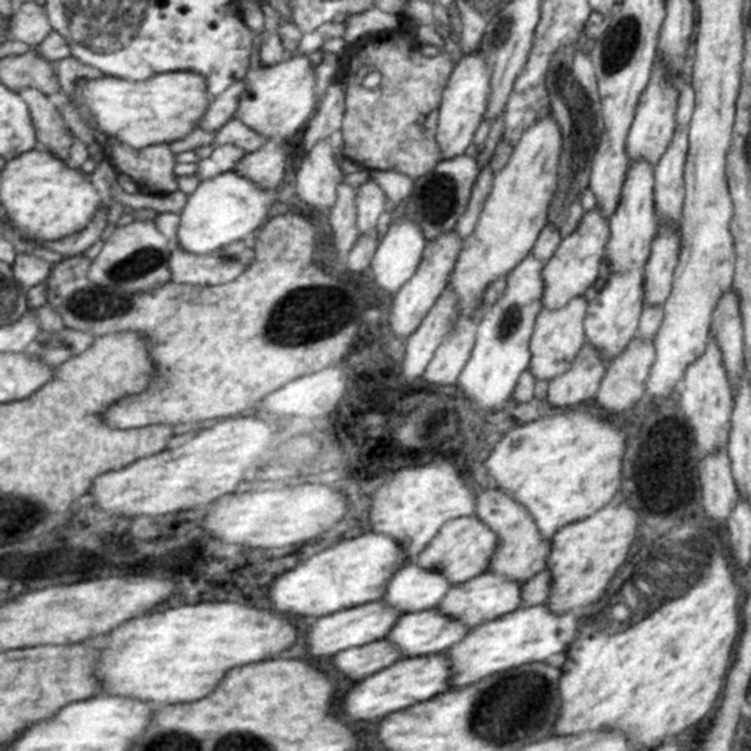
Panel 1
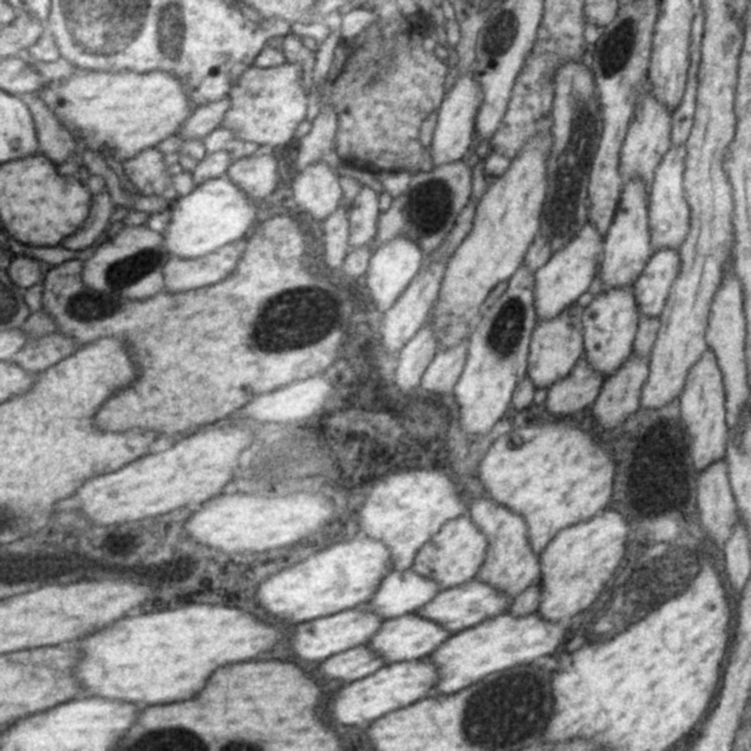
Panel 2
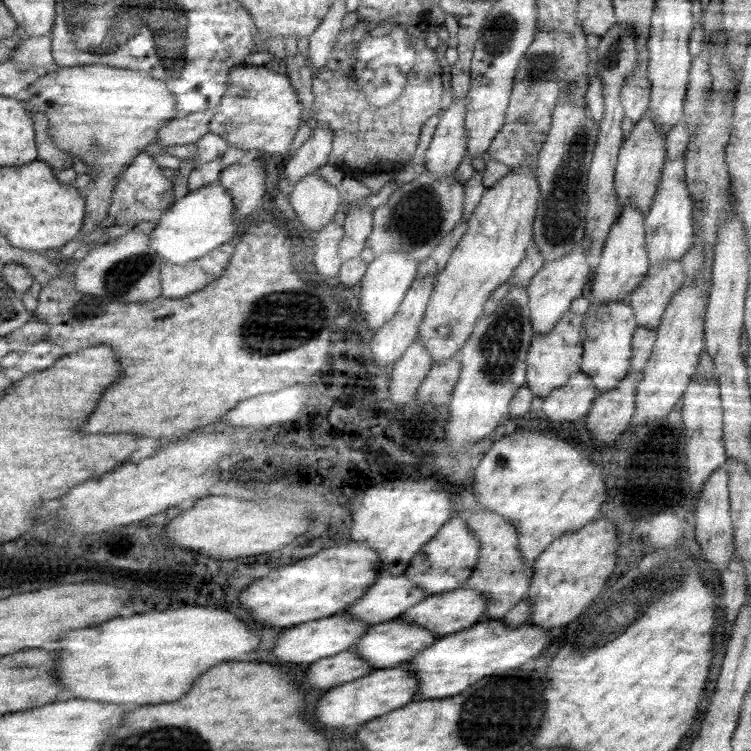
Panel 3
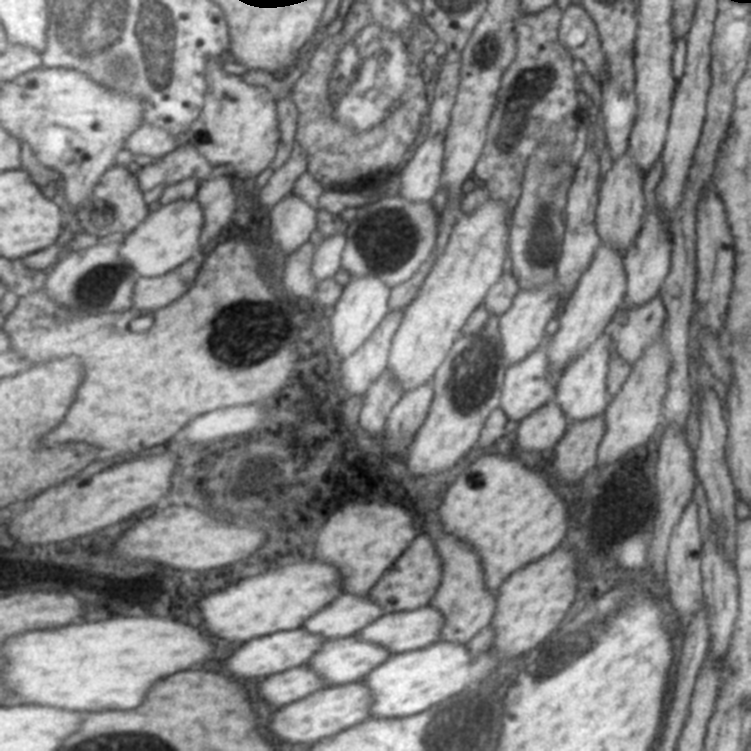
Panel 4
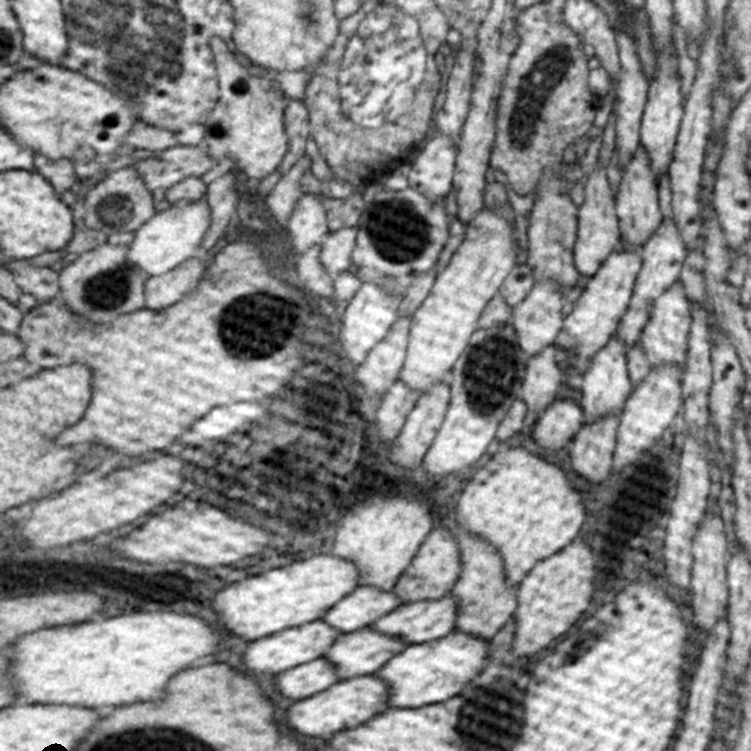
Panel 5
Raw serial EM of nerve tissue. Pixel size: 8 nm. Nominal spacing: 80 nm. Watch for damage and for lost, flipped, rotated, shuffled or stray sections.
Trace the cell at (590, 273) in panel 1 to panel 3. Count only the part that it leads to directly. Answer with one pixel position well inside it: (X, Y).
(553, 287)

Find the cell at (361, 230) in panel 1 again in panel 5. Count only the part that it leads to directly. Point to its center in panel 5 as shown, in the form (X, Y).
(335, 251)

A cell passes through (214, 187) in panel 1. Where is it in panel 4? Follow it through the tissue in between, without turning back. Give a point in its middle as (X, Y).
(165, 243)

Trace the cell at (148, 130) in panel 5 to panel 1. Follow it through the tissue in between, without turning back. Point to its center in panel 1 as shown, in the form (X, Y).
(222, 110)

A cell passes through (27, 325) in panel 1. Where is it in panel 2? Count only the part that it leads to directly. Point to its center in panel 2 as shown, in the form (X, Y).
(6, 345)

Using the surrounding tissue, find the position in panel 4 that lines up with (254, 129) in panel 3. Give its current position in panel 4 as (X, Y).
(239, 138)

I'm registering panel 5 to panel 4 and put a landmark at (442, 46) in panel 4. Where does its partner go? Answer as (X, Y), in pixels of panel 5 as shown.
(455, 31)

